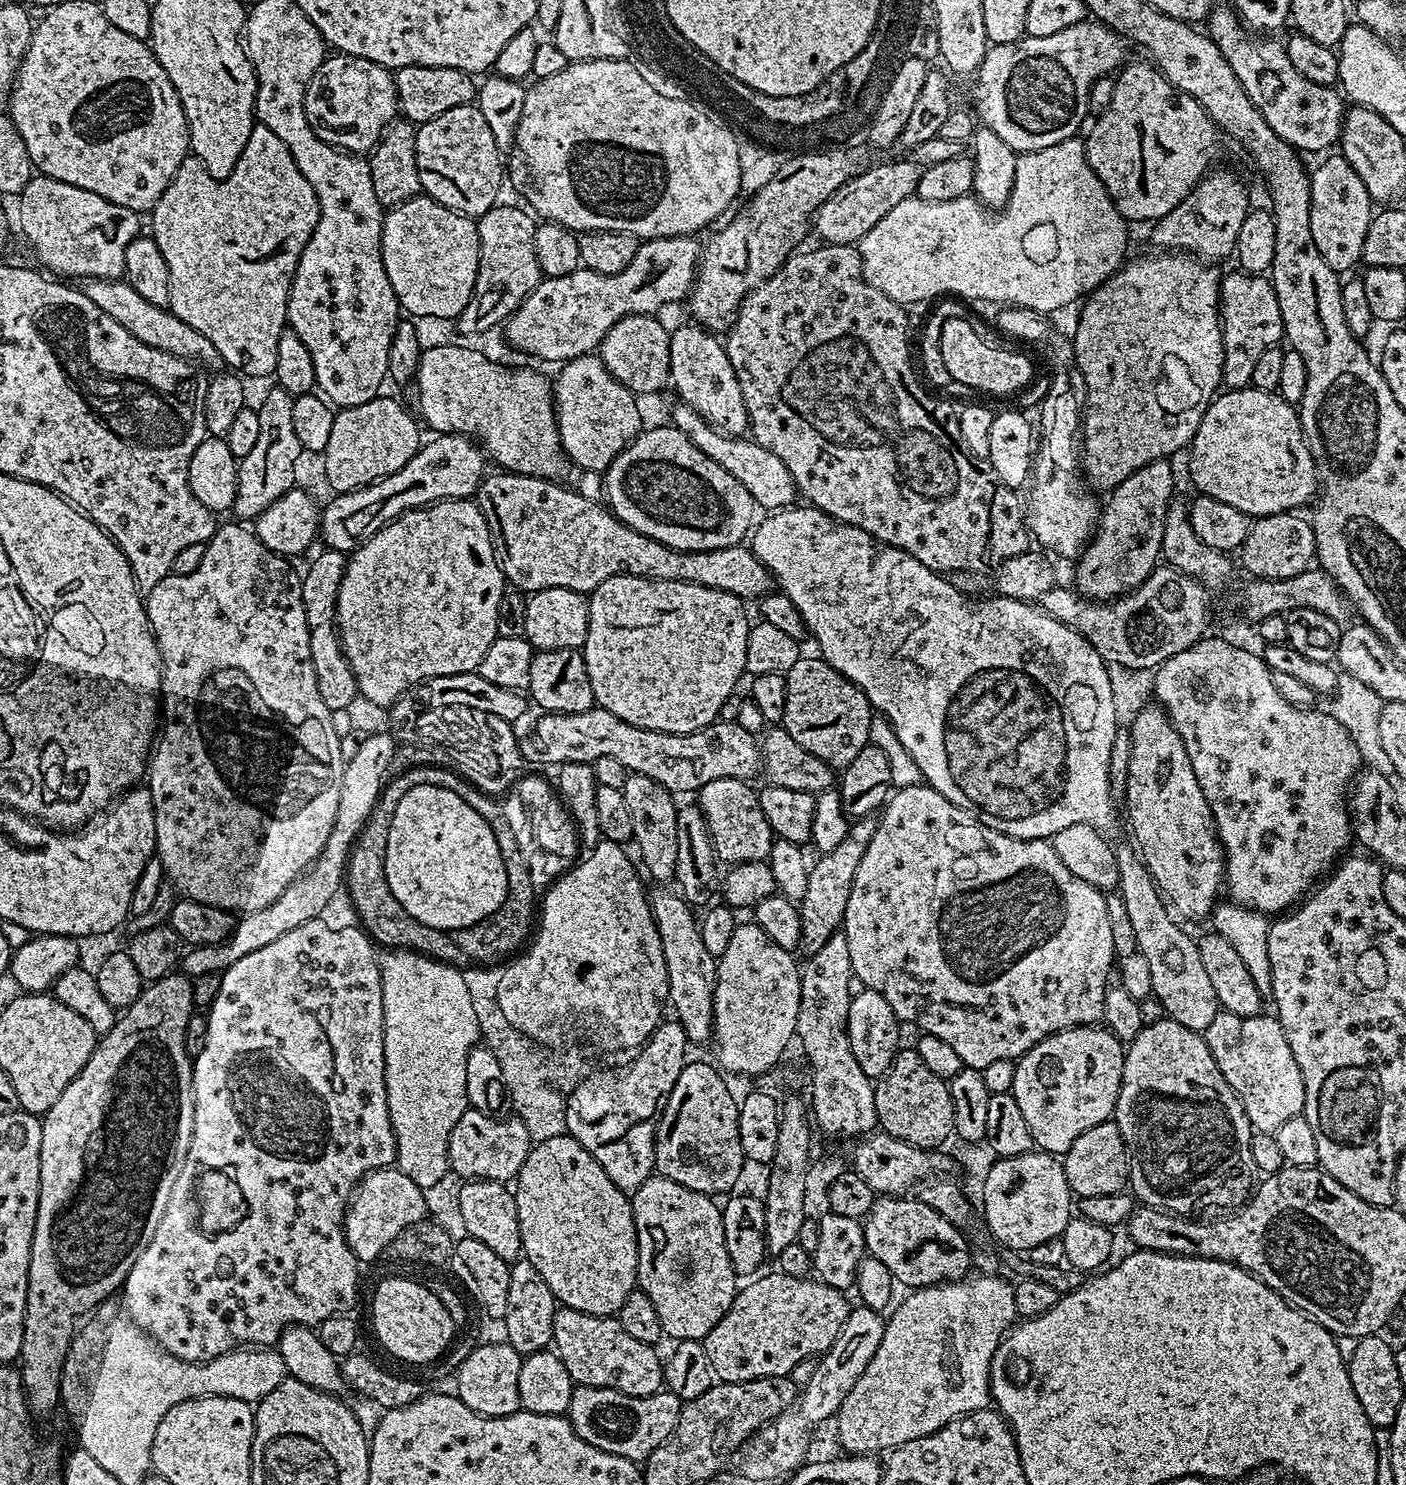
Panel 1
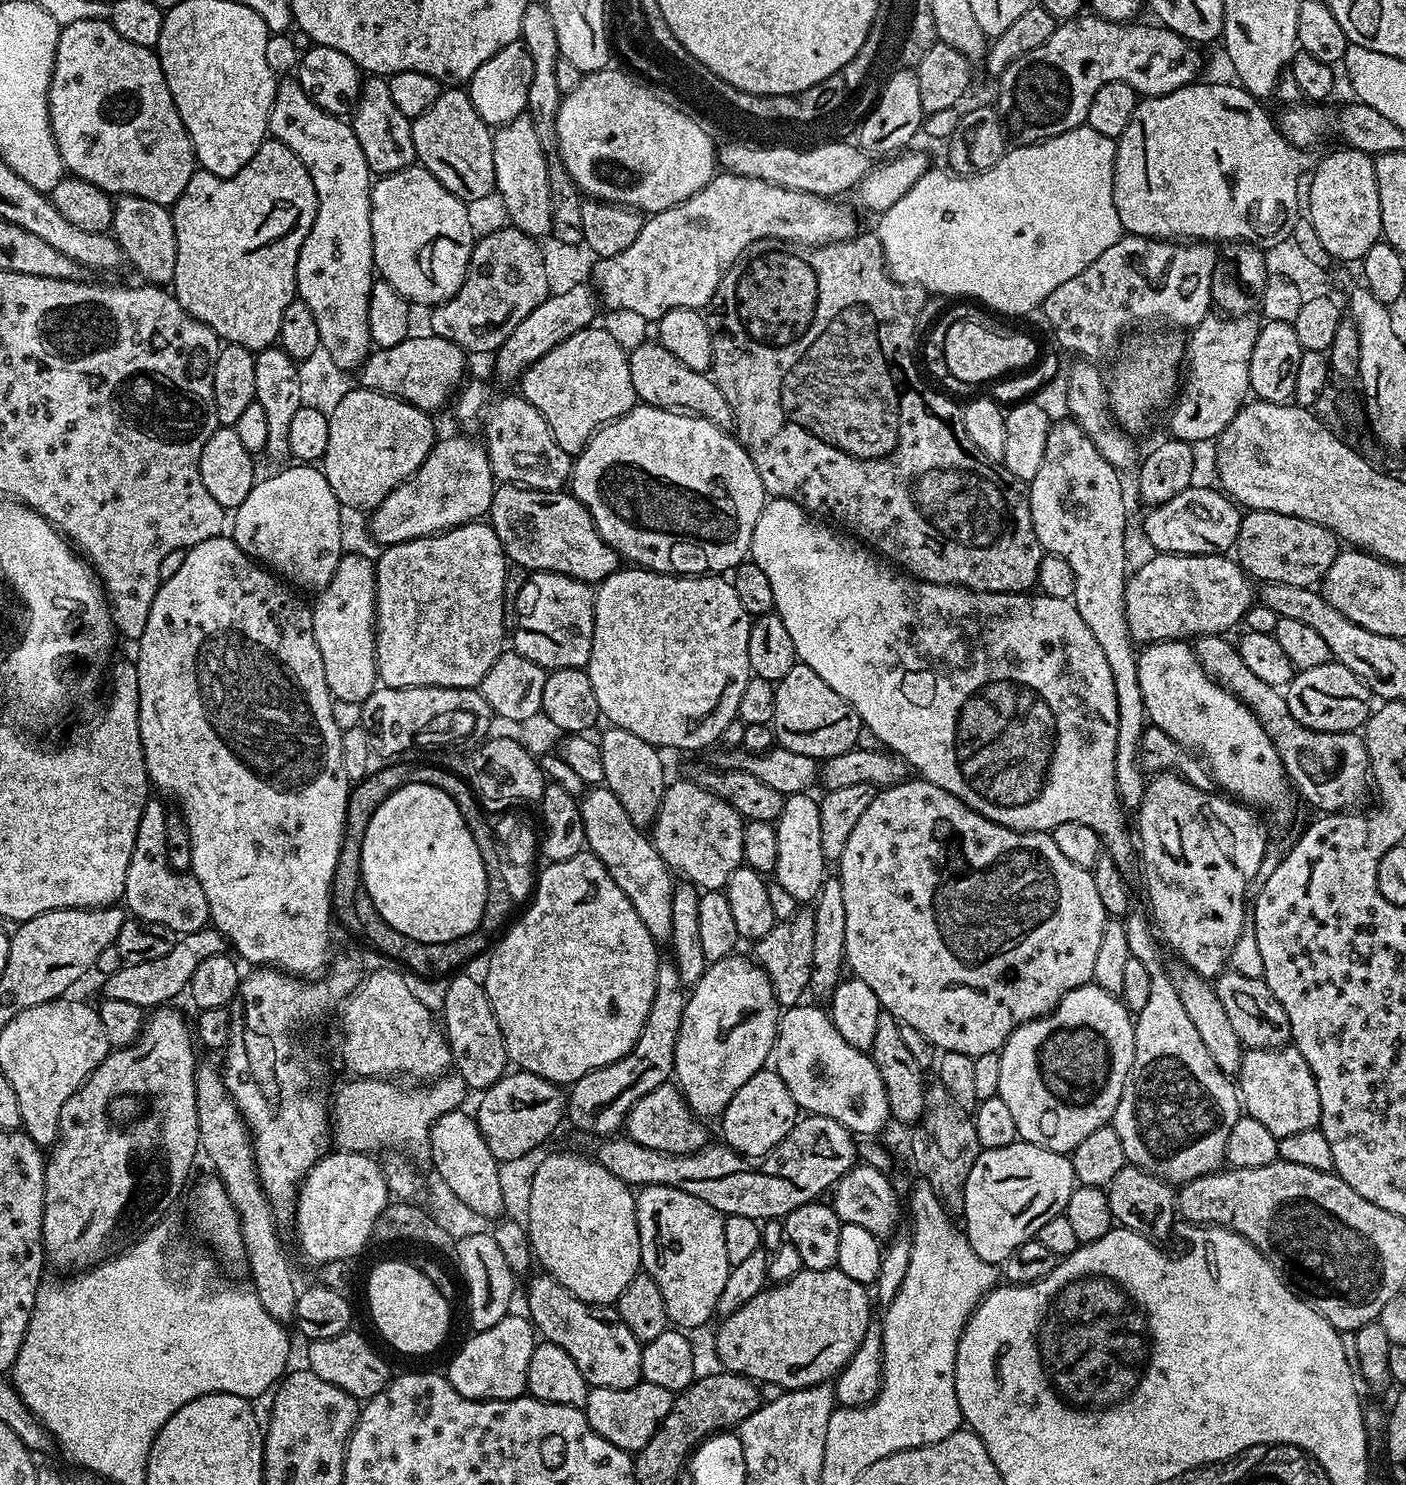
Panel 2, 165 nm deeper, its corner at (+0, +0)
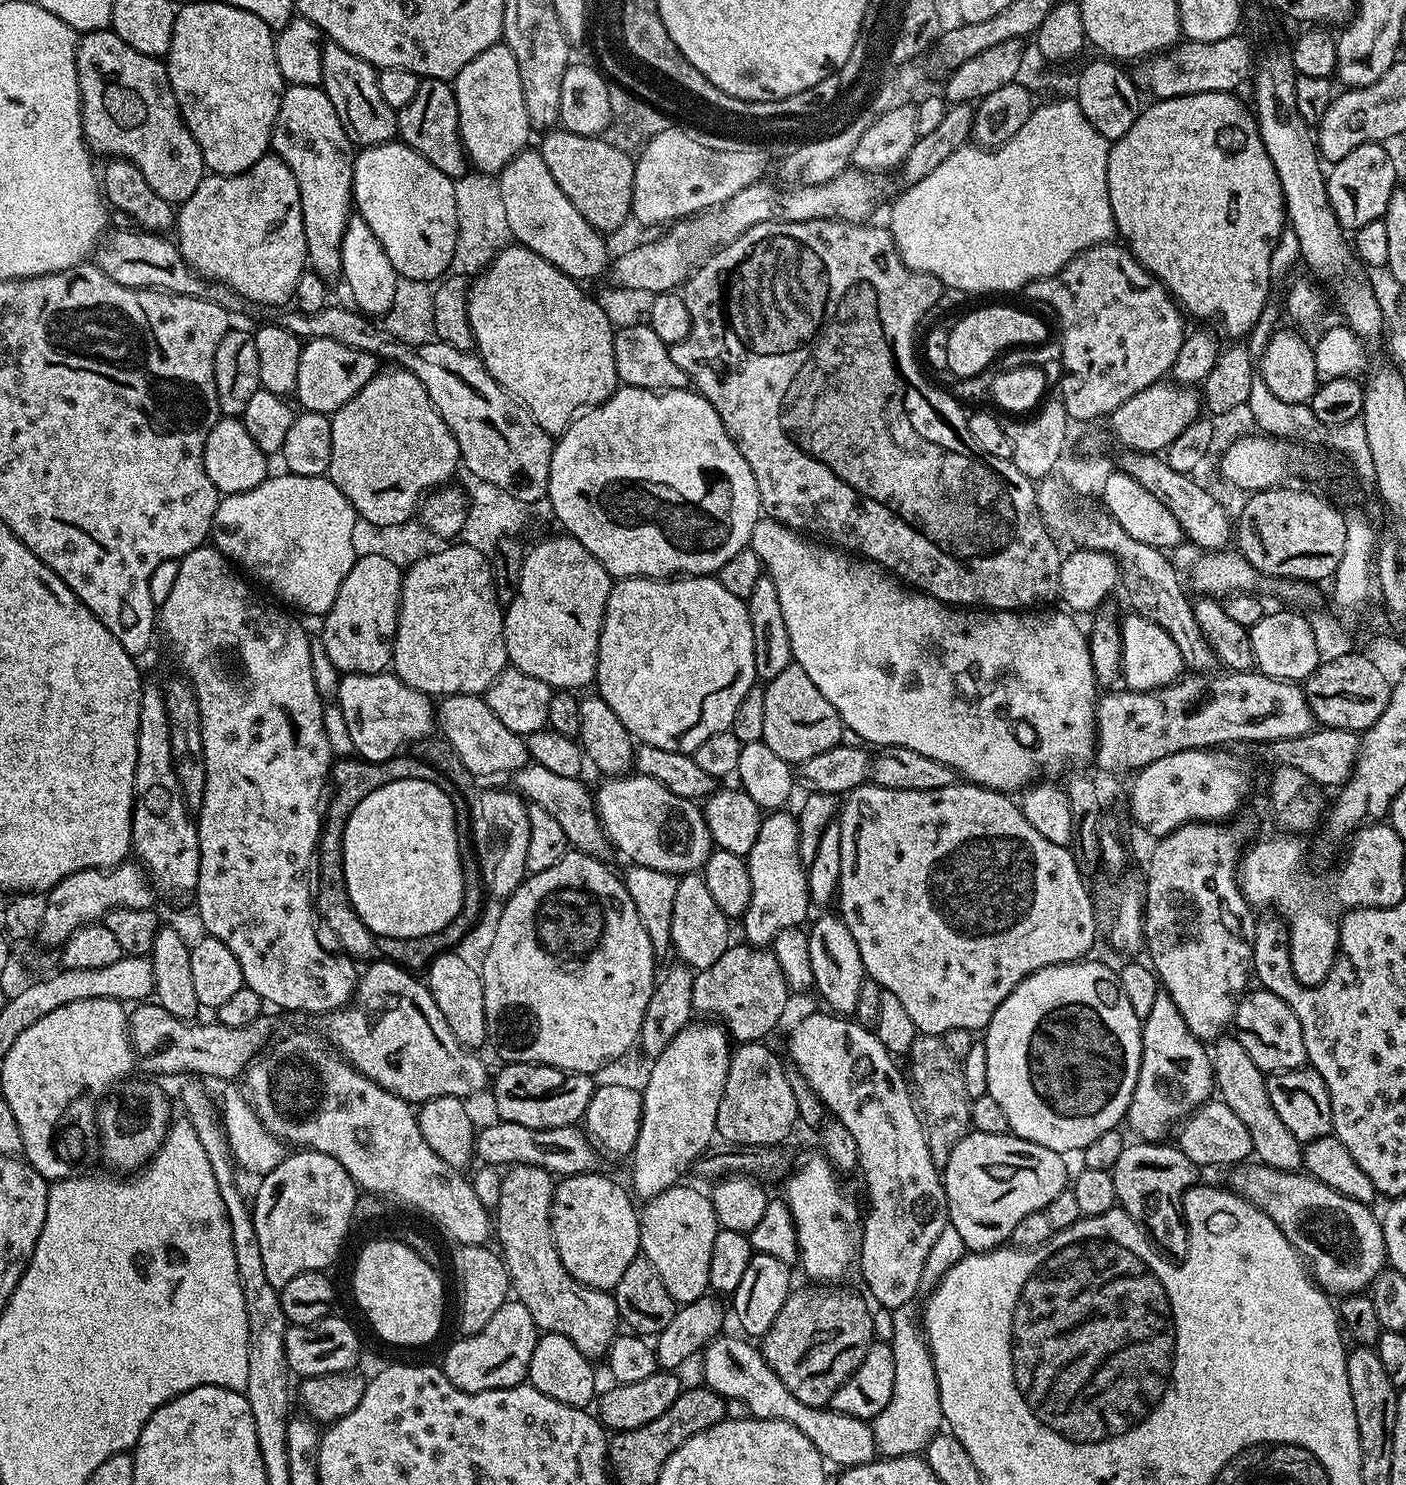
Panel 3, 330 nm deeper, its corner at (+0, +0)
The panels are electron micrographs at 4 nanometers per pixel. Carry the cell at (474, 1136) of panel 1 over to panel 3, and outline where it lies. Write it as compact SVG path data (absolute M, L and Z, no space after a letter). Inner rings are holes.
M505 1063L503 1067L497 1076L495 1073L490 1088L499 1119L531 1128L570 1128L583 1121L594 1091L589 1073L567 1072L545 1064Z

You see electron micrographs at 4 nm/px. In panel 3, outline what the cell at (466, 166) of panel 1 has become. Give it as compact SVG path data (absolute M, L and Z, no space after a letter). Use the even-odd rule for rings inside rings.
M421 79L418 94L414 94L414 102L399 109L398 136L431 164L438 166L442 174L459 178L469 171L468 155L464 153L458 126L458 102L453 85L447 80Z

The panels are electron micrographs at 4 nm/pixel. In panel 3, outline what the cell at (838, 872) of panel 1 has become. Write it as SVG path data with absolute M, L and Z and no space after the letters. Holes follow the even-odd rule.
M747 942L733 943L714 962L714 966L699 969L692 977L692 1007L701 1017L711 1018L726 1029L729 1037L736 1042L760 1042L776 1028L776 1023L788 1008L790 989L783 976L782 967L772 950L764 946L753 946Z

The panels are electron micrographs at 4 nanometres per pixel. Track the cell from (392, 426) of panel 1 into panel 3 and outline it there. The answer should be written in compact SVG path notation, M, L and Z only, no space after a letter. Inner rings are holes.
M392 366L388 369L390 369L389 372L377 371L376 376L370 378L370 382L366 382L366 386L362 386L362 390L358 390L358 394L354 394L354 398L350 398L350 402L346 402L346 406L342 406L336 412L331 413L332 449L330 450L330 466L326 473L328 479L338 486L338 490L342 490L342 494L346 494L346 498L352 503L352 508L356 511L357 517L366 522L376 523L378 526L394 526L411 521L414 516L412 511L414 513L417 511L422 497L441 486L447 485L451 481L448 479L452 475L454 477L457 475L462 464L458 442L455 441L451 430L447 428L446 422L439 416L439 411L432 405L431 398L427 396L427 390L423 388L422 382L404 367Z

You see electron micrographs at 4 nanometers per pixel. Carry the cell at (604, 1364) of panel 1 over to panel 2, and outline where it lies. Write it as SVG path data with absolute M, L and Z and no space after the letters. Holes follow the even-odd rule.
M547 1274L539 1275L533 1275L527 1281L526 1309L537 1333L547 1343L562 1346L562 1350L574 1358L574 1366L582 1370L582 1378L586 1378L592 1388L632 1388L641 1383L641 1341L630 1334L630 1326L622 1322L615 1307L582 1302L574 1298L574 1294L570 1294L562 1282Z

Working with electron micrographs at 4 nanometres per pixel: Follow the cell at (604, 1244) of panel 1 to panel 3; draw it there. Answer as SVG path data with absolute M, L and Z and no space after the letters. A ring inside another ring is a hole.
M584 1172L580 1176L565 1176L556 1184L556 1192L552 1195L552 1233L558 1258L562 1258L562 1266L570 1270L575 1280L591 1288L612 1290L618 1278L622 1278L626 1266L630 1266L630 1262L641 1255L640 1218L637 1205L632 1205L633 1197L629 1189L625 1185L624 1189L622 1185L615 1184L608 1176L600 1175Z

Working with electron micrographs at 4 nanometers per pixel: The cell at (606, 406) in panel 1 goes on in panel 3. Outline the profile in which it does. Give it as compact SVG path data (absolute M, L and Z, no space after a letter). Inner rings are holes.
M512 242L501 248L497 255L489 261L487 267L471 281L468 294L468 321L478 357L485 364L486 370L493 376L494 381L500 384L513 399L519 400L525 410L537 420L539 426L542 426L542 430L548 432L553 438L559 438L581 412L589 408L597 408L599 404L606 402L616 393L618 387L614 366L614 327L597 297L592 294L587 296L580 288L583 287L577 281L572 280L550 262L546 262L546 258L534 254L534 250Z

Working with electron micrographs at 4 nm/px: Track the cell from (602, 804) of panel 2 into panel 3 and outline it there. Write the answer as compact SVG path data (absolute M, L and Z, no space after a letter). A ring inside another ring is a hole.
M530 762L526 767L519 768L511 773L510 784L521 796L531 803L542 806L562 826L562 834L566 834L569 845L574 846L575 851L585 852L588 856L603 857L603 853L610 848L610 841L604 835L604 827L600 825L600 815L596 813L596 801L593 793L583 784L583 779L563 777L554 774L545 766Z

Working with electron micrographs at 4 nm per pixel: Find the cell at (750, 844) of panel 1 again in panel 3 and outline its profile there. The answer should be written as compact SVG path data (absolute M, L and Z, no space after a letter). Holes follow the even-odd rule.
M625 774L601 779L600 789L595 789L596 813L600 815L600 825L611 845L617 848L632 864L641 864L650 870L669 872L677 878L686 872L700 872L704 863L714 851L712 835L706 826L703 807L697 801L687 800L654 782L654 778L639 774Z

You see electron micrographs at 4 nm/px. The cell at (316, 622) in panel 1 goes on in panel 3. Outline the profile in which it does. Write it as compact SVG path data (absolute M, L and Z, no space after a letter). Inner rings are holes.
M381 555L361 556L354 562L338 598L334 598L334 606L322 620L326 652L339 673L375 674L391 665L403 581L401 568Z

